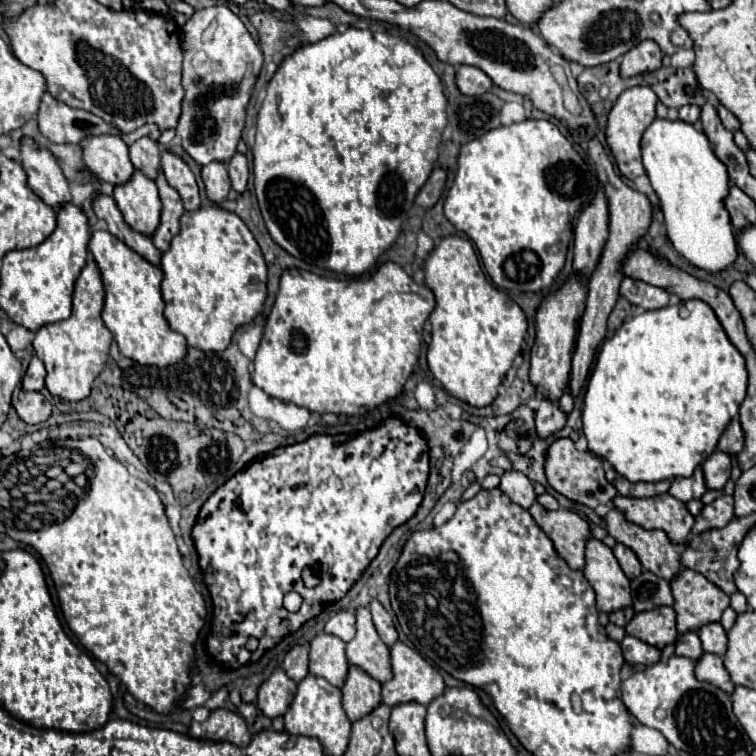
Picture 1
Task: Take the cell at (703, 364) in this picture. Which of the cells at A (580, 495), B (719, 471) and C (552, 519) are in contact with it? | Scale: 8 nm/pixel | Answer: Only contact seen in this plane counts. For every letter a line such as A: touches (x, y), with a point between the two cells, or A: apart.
A: touches (594, 454)
B: touches (709, 456)
C: apart

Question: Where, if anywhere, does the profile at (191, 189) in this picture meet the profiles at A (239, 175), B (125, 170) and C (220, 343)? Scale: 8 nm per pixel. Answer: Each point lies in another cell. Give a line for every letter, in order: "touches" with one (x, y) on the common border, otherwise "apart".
A: apart
B: apart
C: touches (193, 209)

